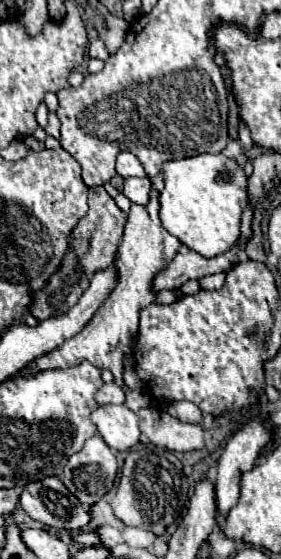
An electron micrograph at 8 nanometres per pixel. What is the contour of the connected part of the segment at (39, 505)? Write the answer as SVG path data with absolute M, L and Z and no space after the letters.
M57 476L29 482L19 496L19 506L37 522L43 522L51 528L65 530L83 530L89 524L89 514L83 504L73 498L71 492L63 486Z

